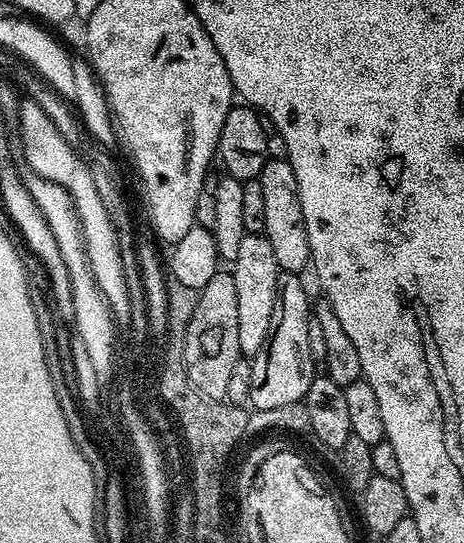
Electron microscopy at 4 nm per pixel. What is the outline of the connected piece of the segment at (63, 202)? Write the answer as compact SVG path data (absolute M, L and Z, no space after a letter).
M21 164L19 171L26 191L30 191L34 203L38 203L38 211L42 211L46 223L50 223L50 231L54 231L54 239L58 242L58 251L62 251L62 263L66 263L66 271L70 271L70 283L76 308L75 332L78 337L88 337L87 345L82 347L83 356L92 353L92 356L86 359L87 364L105 367L108 361L108 329L104 329L104 325L96 325L96 321L100 321L104 313L96 313L96 309L88 313L88 301L92 301L92 287L96 284L96 280L88 266L88 252L84 249L84 233L80 230L80 217L76 213L74 203L66 187L50 179L42 179L42 175L35 173L29 165Z

